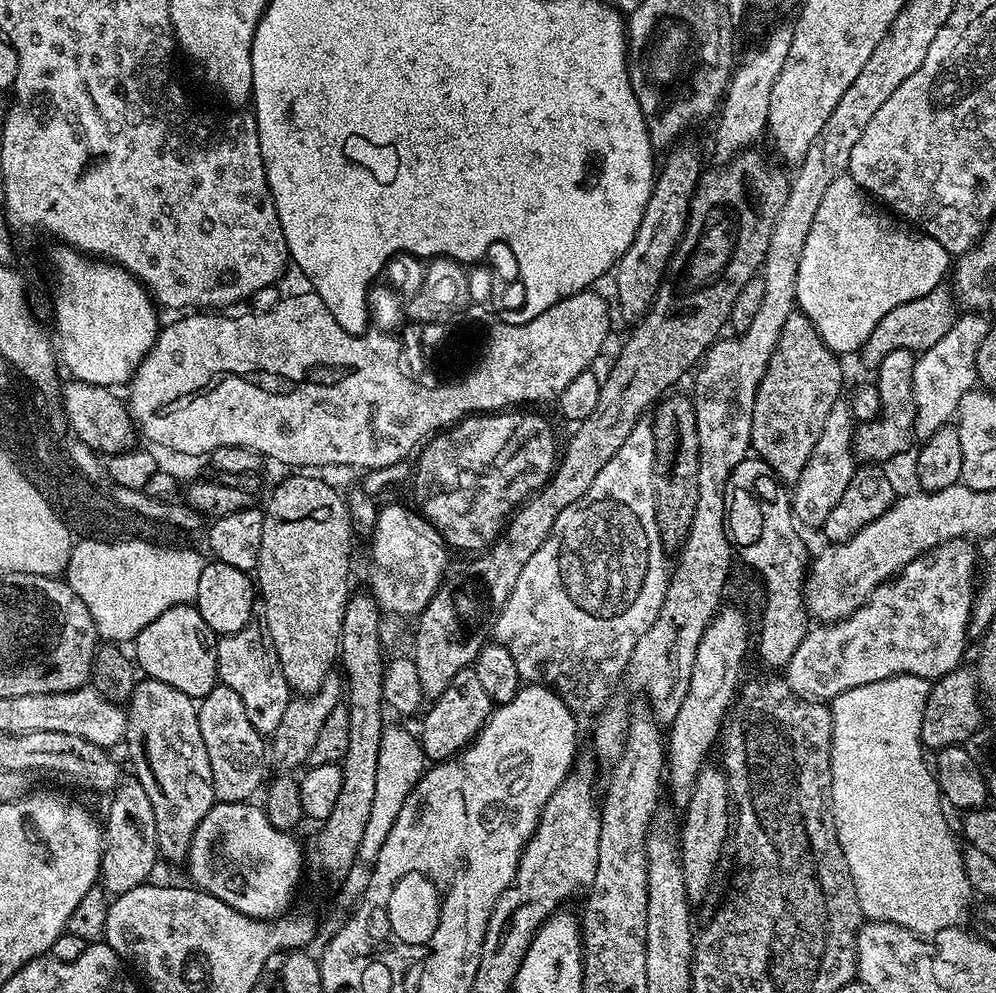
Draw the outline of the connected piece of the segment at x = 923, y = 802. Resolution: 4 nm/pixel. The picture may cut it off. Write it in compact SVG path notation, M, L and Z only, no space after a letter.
M891 676L885 680L879 680L878 682L866 682L866 686L854 686L854 690L846 690L830 701L832 710L832 786L830 789L830 811L832 814L832 823L836 826L836 837L842 846L842 854L846 858L846 866L850 866L850 878L854 878L854 890L858 894L858 906L860 907L861 917L863 917L865 921L881 920L882 922L897 924L906 930L910 930L914 935L925 938L930 938L936 932L941 932L947 928L957 927L957 925L961 923L960 919L968 912L968 903L970 903L971 900L974 900L974 893L970 886L970 882L966 878L966 870L964 869L964 853L962 851L961 841L958 839L958 836L958 841L956 841L956 836L952 833L952 828L948 825L947 818L944 817L944 808L946 809L946 804L940 795L940 787L936 781L935 771L930 767L929 761L928 764L924 761L926 749L923 742L920 741L920 731L922 730L922 722L924 721L924 711L926 710L926 698L928 697L929 687L929 681L918 678L917 676Z

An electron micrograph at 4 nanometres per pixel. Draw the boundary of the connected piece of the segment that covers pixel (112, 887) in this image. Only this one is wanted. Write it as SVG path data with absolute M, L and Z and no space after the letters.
M134 774L121 779L112 794L104 832L104 848L101 849L100 882L109 895L117 896L145 883L160 860L157 850L157 827L154 810L146 790Z

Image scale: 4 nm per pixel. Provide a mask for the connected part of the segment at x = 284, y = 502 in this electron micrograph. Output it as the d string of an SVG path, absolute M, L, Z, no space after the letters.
M298 472L290 474L292 476L284 479L272 492L267 506L263 507L263 524L261 549L258 554L258 562L256 563L256 571L254 578L260 595L262 608L264 604L264 620L262 619L265 631L268 635L269 643L276 652L279 665L282 666L283 677L286 678L287 684L291 686L293 693L297 695L308 695L316 693L325 682L325 678L333 673L333 664L339 659L340 635L342 634L342 614L346 610L346 602L350 595L348 589L348 559L352 556L352 540L354 541L354 533L352 530L352 516L348 513L348 504L340 497L339 492L328 483L320 478L316 478L314 474Z

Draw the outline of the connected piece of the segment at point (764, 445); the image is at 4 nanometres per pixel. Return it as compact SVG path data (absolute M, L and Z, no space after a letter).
M797 310L786 318L786 326L774 354L770 354L770 362L754 398L751 446L751 451L766 461L781 481L795 482L802 474L822 434L830 408L841 399L844 368L840 360L841 357L822 342L804 312Z

